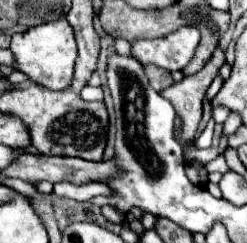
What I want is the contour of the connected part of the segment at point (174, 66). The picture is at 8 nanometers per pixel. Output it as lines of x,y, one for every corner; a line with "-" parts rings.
192,26
178,28
162,38
132,42
132,56
140,64
156,64
170,72
184,70
200,44
200,32

